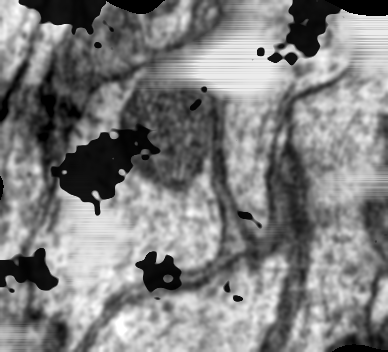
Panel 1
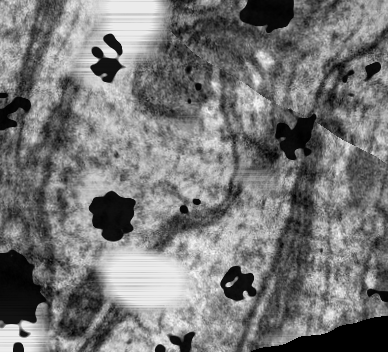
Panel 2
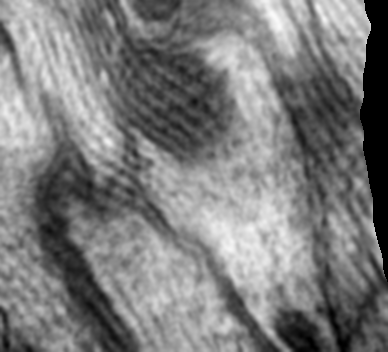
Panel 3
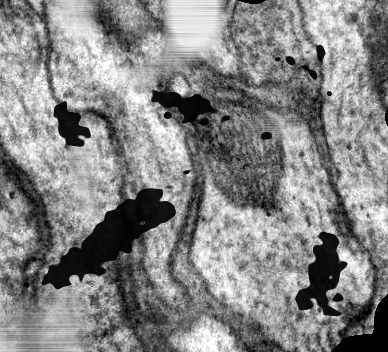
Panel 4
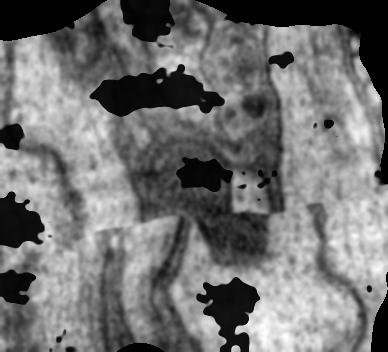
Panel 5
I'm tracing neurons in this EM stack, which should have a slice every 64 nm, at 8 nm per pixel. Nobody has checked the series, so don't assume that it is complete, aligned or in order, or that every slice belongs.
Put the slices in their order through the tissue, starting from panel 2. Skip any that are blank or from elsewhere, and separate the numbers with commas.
2, 3, 1, 4, 5

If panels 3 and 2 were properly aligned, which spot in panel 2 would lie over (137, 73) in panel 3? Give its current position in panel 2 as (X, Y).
(219, 57)

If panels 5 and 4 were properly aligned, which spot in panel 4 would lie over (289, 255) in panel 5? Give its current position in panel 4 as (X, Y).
(306, 216)

